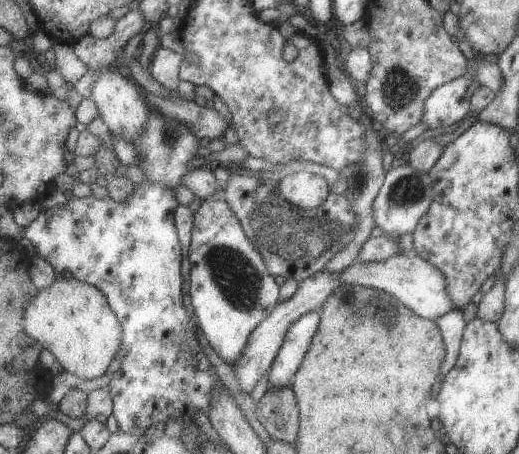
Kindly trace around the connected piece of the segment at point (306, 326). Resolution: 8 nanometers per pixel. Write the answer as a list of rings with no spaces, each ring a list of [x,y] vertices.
[[[313,311],[299,318],[289,330],[287,330],[286,341],[283,342],[279,356],[274,362],[274,367],[269,374],[270,387],[283,388],[290,384],[294,374],[298,372],[299,366],[310,350],[311,341],[318,332],[319,323],[322,321],[321,312]]]

